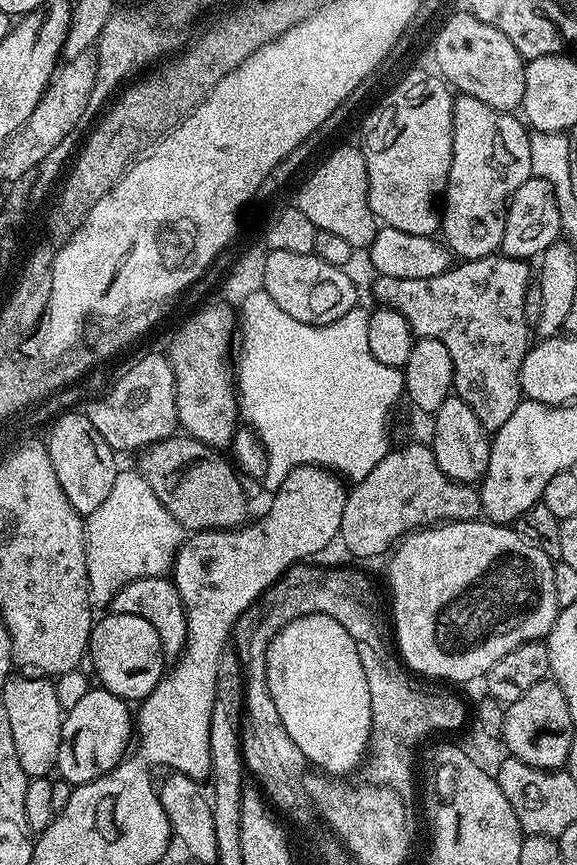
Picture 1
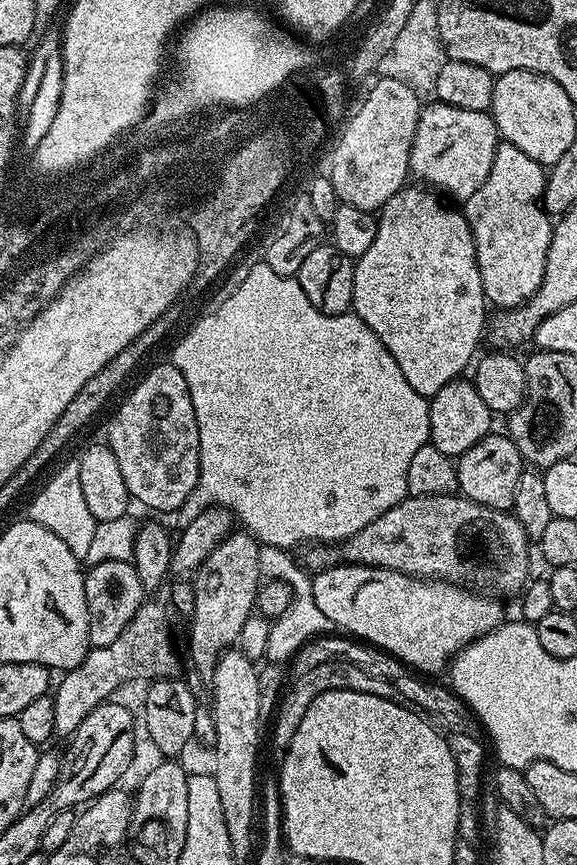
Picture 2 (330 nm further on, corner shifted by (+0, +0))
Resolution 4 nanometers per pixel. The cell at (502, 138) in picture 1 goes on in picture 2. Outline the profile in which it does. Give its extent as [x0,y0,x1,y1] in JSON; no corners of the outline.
[462,142,553,310]

